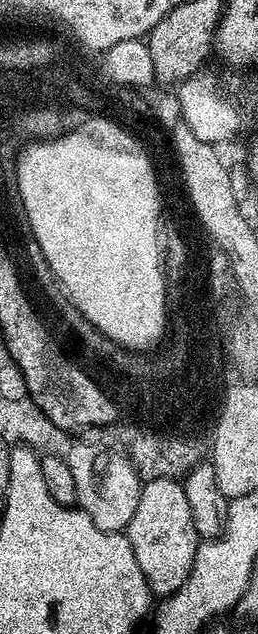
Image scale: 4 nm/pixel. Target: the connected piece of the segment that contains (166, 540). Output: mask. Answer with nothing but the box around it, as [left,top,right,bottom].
[124,478,200,597]

